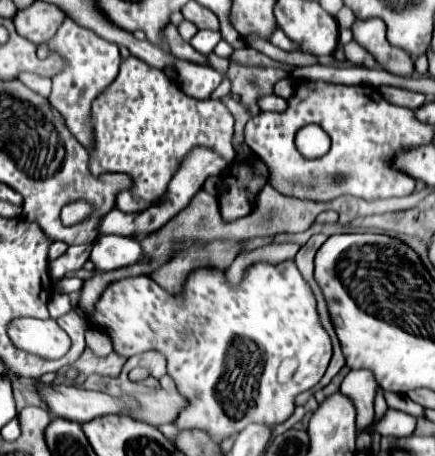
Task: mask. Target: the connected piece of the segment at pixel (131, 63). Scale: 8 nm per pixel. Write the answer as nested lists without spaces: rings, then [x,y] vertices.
[[[135,56],[123,60],[119,76],[111,82],[111,86],[105,92],[101,92],[93,100],[91,116],[95,130],[95,150],[90,152],[89,170],[95,176],[117,173],[127,174],[131,178],[129,190],[120,192],[116,197],[116,207],[123,212],[145,210],[145,206],[157,202],[157,198],[165,194],[167,184],[181,166],[183,158],[195,146],[211,148],[226,160],[233,160],[237,155],[231,144],[233,116],[221,100],[195,100],[183,94],[181,88],[173,80],[167,80],[167,76],[161,70],[147,66],[143,60]]]

